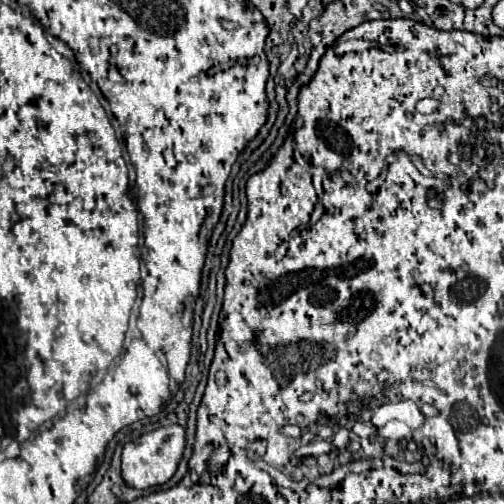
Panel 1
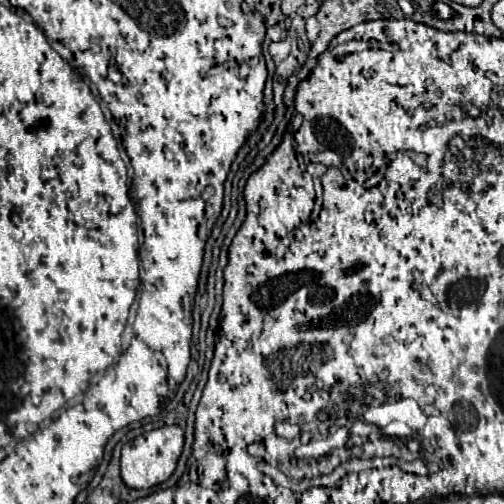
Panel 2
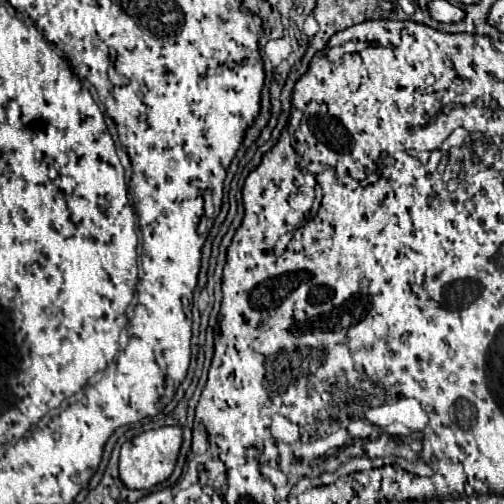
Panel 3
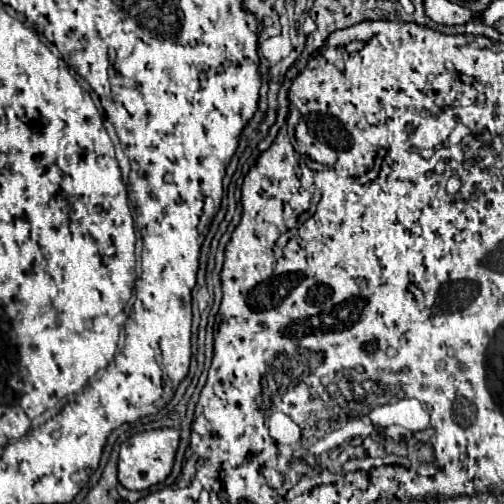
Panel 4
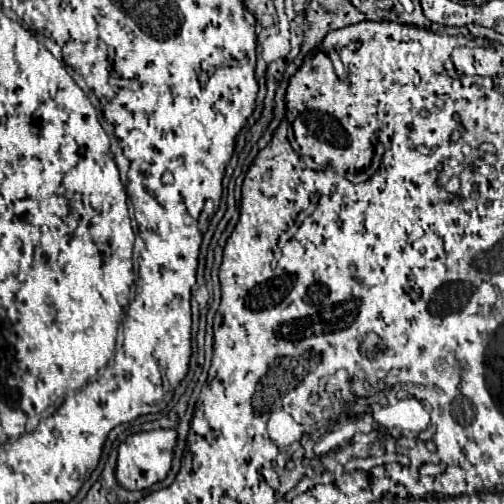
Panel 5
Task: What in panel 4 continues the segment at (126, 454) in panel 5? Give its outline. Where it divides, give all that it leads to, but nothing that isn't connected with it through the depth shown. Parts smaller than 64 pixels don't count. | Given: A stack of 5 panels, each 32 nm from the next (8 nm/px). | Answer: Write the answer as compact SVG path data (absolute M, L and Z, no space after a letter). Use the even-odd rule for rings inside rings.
M158 428L134 434L130 440L122 442L118 458L118 480L128 490L146 490L154 484L166 480L172 470L176 448L180 442L180 432L174 428Z

